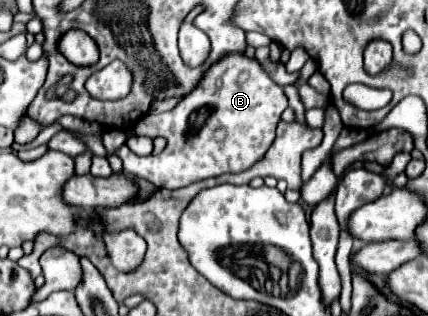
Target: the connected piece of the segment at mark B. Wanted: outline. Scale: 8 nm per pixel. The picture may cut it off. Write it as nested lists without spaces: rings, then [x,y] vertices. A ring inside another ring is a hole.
[[[227,54],[223,60],[215,62],[199,82],[199,86],[181,98],[181,102],[171,110],[163,114],[149,112],[137,122],[137,136],[163,136],[167,140],[167,146],[161,154],[151,156],[137,156],[127,146],[117,150],[117,156],[123,160],[123,168],[127,174],[149,180],[155,188],[183,188],[191,182],[199,182],[203,178],[221,176],[227,172],[243,172],[251,168],[263,154],[269,150],[271,142],[275,140],[275,128],[279,124],[279,118],[285,108],[289,106],[289,100],[279,84],[275,84],[269,74],[263,70],[263,66],[253,58],[247,58],[245,54]]]

